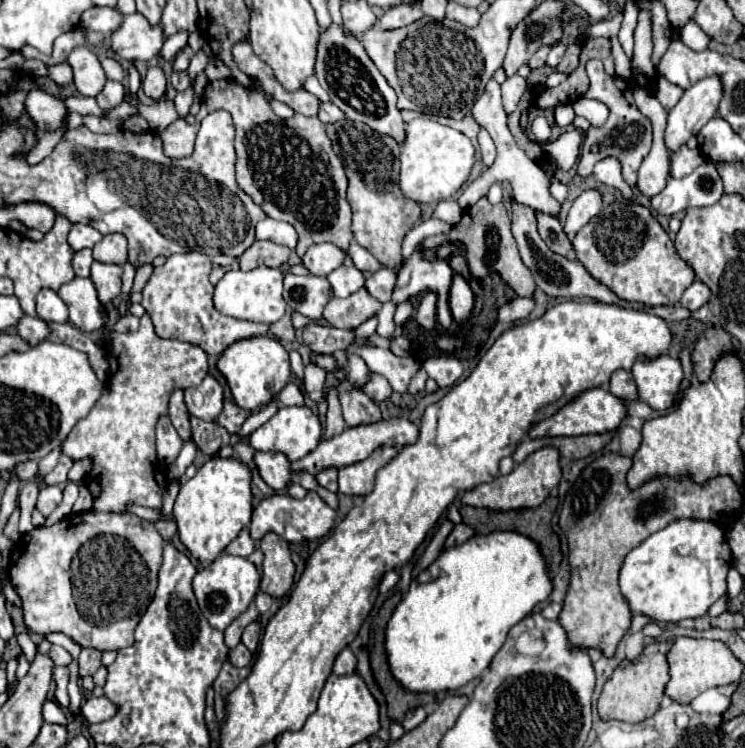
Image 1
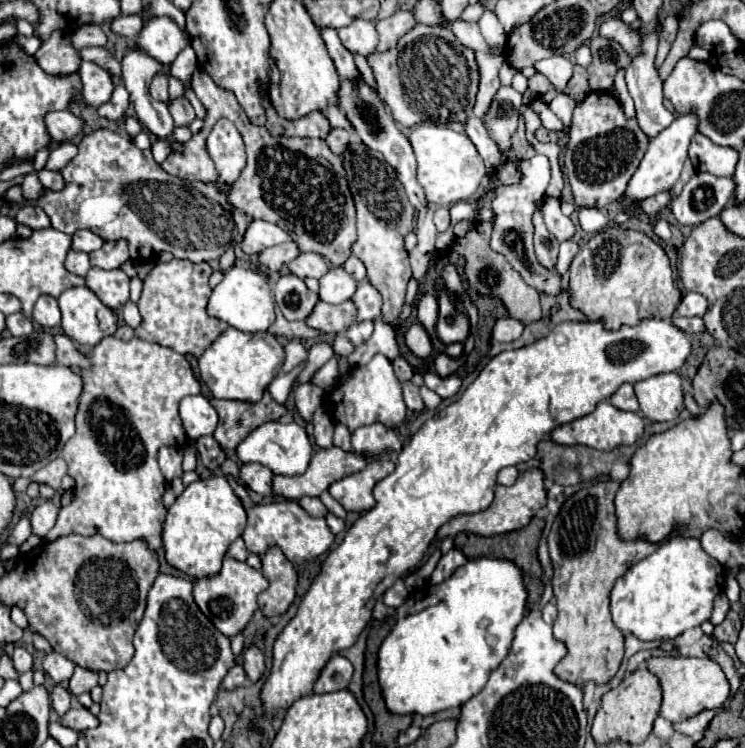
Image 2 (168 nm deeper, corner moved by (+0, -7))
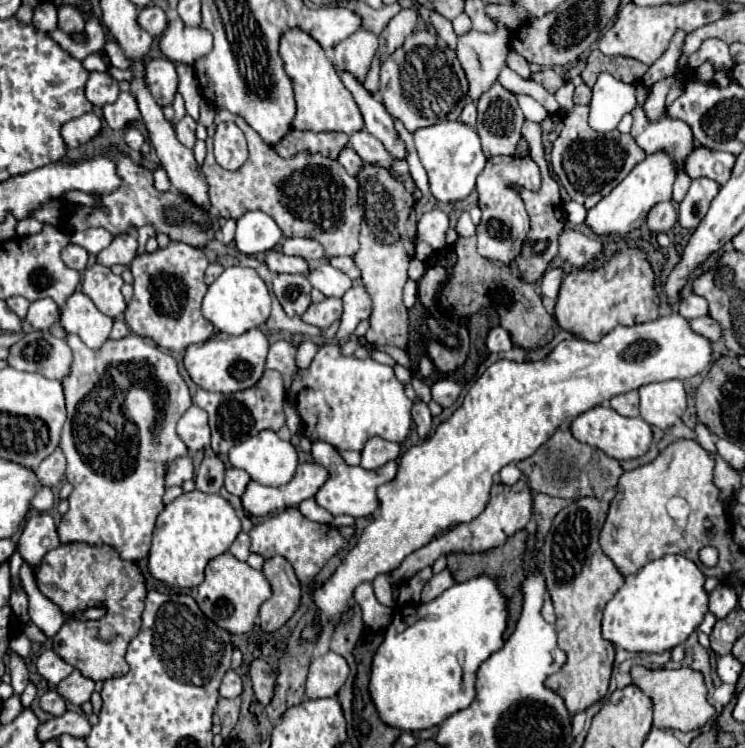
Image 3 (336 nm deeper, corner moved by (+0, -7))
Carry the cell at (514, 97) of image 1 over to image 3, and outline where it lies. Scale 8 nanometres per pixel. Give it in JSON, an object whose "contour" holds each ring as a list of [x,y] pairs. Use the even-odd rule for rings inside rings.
{"contour":[[[494,84],[478,100],[478,136],[486,158],[498,154],[514,154],[520,140],[520,128],[524,114],[516,102],[516,96],[502,84]]]}

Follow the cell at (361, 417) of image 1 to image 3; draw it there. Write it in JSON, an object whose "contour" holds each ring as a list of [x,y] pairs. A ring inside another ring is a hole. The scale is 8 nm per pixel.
{"contour":[[[374,436],[368,440],[368,444],[362,450],[360,466],[366,470],[376,470],[376,468],[384,466],[386,462],[396,460],[398,454],[400,454],[400,446],[396,442],[388,442],[388,440]]]}

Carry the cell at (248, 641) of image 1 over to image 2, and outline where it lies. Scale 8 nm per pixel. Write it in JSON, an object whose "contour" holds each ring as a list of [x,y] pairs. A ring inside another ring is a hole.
{"contour":[[[248,646],[244,650],[244,670],[246,670],[250,682],[256,682],[262,676],[264,656],[262,656],[262,650],[258,646]]]}

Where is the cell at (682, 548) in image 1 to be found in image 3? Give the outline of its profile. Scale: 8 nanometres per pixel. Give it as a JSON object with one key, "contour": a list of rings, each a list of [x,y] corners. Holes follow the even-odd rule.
{"contour":[[[662,556],[648,562],[640,572],[626,578],[616,596],[606,604],[602,636],[628,652],[660,654],[686,642],[708,612],[704,574],[684,556]]]}

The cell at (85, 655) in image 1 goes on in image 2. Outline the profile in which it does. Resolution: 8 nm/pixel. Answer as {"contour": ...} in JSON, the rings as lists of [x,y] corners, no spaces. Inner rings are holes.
{"contour":[[[76,666],[74,676],[70,678],[68,690],[78,696],[82,692],[90,692],[96,684],[98,684],[98,672],[88,670],[88,668],[82,668],[82,666]]]}

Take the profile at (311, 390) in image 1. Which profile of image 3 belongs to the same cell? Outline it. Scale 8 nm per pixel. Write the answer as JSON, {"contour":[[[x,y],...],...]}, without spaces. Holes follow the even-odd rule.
{"contour":[[[326,442],[312,444],[312,458],[314,458],[316,464],[322,464],[330,474],[330,478],[316,492],[314,500],[316,500],[318,506],[328,510],[332,516],[338,516],[338,514],[348,514],[348,516],[354,516],[354,518],[370,516],[378,508],[376,488],[390,482],[396,476],[396,470],[398,470],[396,462],[388,462],[388,464],[376,468],[376,472],[374,470],[364,470],[362,466],[346,466],[342,456]]]}

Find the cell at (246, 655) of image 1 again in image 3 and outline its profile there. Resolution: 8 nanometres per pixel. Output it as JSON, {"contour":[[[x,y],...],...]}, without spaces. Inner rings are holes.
{"contour":[[[228,670],[222,680],[222,686],[220,686],[220,696],[222,698],[236,698],[236,696],[240,696],[240,692],[242,692],[240,676],[234,670]]]}

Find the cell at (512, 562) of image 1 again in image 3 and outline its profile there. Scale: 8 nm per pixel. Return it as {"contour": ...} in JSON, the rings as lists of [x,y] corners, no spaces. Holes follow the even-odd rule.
{"contour":[[[478,576],[462,584],[454,584],[438,596],[438,612],[434,608],[434,614],[416,620],[404,630],[398,630],[396,626],[386,628],[384,640],[372,658],[370,672],[370,698],[380,720],[398,730],[418,732],[438,726],[454,712],[468,708],[476,698],[476,670],[484,660],[488,660],[488,656],[504,646],[502,634],[506,630],[506,616],[506,598],[500,594],[496,582],[488,576]]]}

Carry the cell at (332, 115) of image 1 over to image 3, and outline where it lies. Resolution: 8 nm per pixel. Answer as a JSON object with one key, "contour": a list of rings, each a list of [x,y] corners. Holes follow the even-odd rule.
{"contour":[[[348,146],[348,148],[344,148],[342,152],[340,152],[340,158],[338,158],[338,162],[346,168],[346,172],[350,174],[350,176],[356,176],[358,172],[360,172],[360,168],[364,168],[364,162],[362,162],[362,158]]]}

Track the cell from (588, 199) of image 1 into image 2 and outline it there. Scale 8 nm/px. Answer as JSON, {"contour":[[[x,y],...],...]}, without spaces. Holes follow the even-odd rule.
{"contour":[[[566,240],[566,242],[560,242],[560,256],[558,256],[558,262],[556,262],[556,270],[560,274],[566,274],[572,258],[576,256],[578,252],[578,244],[572,242],[572,240]]]}

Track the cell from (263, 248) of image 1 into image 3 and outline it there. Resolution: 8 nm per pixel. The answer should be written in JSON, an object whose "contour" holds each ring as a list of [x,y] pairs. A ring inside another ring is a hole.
{"contour":[[[286,238],[282,252],[288,256],[300,256],[304,260],[322,260],[324,256],[324,248],[320,242],[312,240],[312,238]]]}

